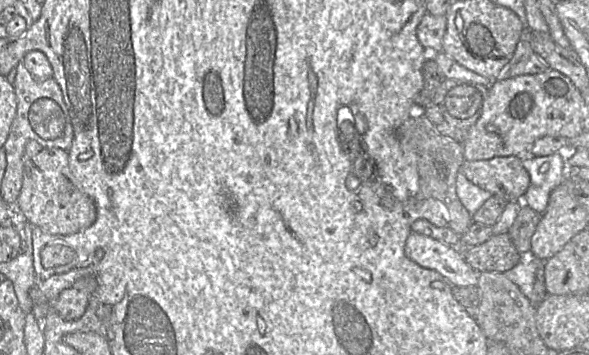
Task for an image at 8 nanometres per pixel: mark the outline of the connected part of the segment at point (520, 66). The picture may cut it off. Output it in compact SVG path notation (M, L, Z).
M526 28L517 43L510 61L500 70L496 80L520 75L539 74L550 67L534 52L530 43L530 32Z

